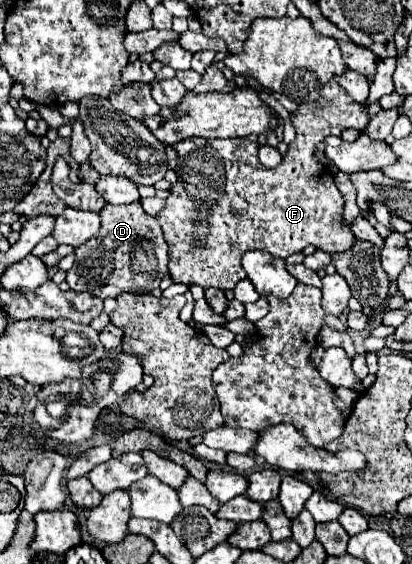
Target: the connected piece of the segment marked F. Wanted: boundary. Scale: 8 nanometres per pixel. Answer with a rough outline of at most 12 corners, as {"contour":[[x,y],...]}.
{"contour":[[337,80],[290,115],[265,168],[257,136],[173,144],[157,214],[173,282],[233,290],[241,256],[355,236],[313,152],[361,130]]}

